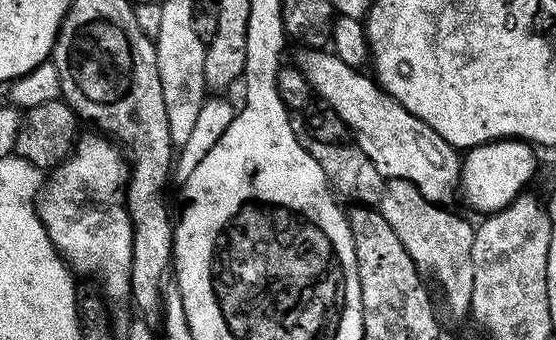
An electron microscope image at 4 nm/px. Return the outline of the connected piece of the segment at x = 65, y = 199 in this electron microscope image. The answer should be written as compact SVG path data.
M94 133L95 135L80 134L74 141L70 155L66 158L66 162L60 163L58 167L50 172L49 178L46 180L45 186L41 191L41 198L38 200L39 219L43 222L43 227L47 231L47 236L51 239L51 244L55 246L59 254L63 256L63 262L71 268L76 276L88 275L101 288L102 294L106 296L112 304L123 303L132 298L131 296L131 266L133 265L133 243L134 229L131 224L131 214L127 209L127 184L129 182L129 164L125 158L124 152L108 136L102 133Z

